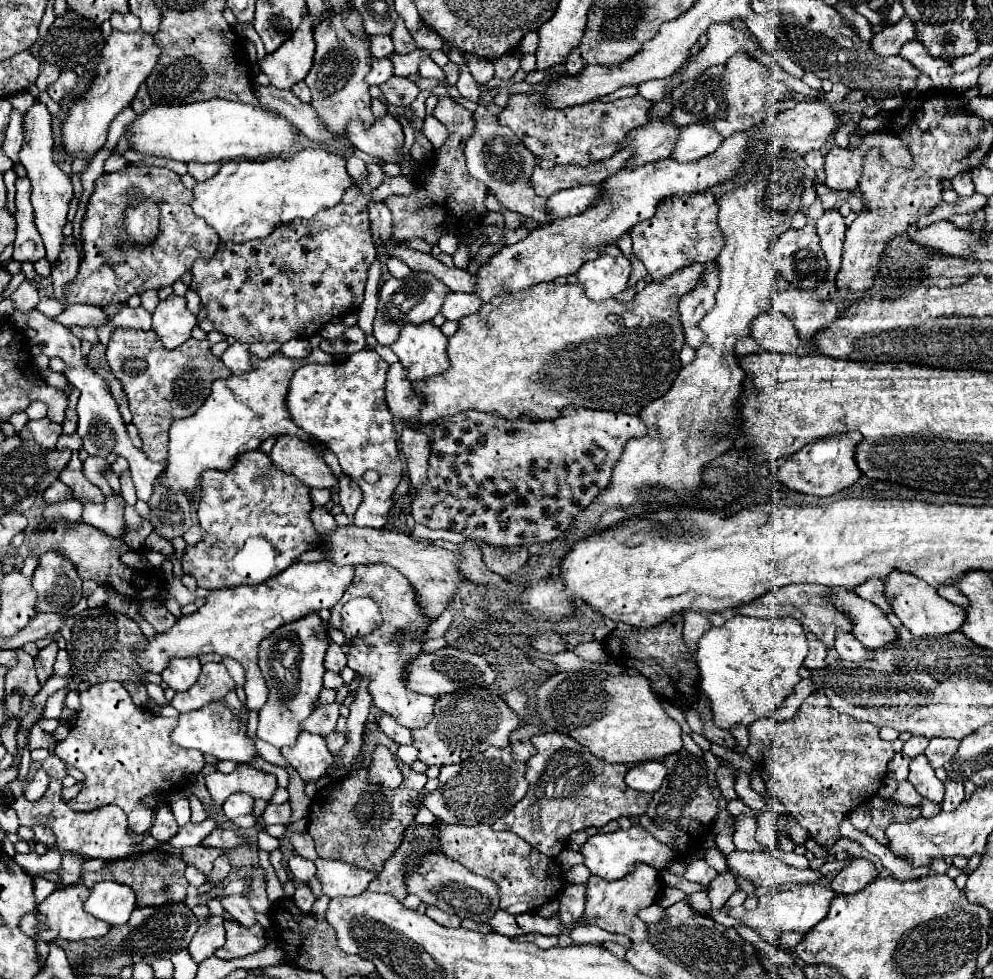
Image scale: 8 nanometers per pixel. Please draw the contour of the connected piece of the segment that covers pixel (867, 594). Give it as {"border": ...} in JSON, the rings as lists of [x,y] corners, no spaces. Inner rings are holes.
{"border":[[[867,579],[867,583],[861,583],[859,587],[855,587],[855,593],[867,601],[871,601],[873,605],[877,605],[883,613],[891,611],[887,599],[883,597],[883,581],[881,579]]]}

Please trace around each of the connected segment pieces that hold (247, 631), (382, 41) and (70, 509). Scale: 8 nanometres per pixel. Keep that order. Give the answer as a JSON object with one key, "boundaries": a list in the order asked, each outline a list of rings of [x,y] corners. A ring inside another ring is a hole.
{"boundaries":[[[[331,559],[317,563],[293,563],[287,567],[287,571],[281,571],[267,583],[211,591],[201,609],[197,609],[193,615],[181,617],[167,633],[161,633],[153,641],[139,647],[137,661],[145,671],[161,673],[167,667],[169,657],[197,657],[201,653],[229,655],[247,669],[247,707],[251,711],[259,711],[267,701],[265,679],[257,667],[259,643],[283,623],[291,623],[321,609],[331,609],[351,585],[355,577],[353,571],[353,567],[335,565]]],[[[375,35],[373,43],[371,43],[371,53],[373,57],[389,57],[395,53],[393,41],[389,35]]],[[[75,499],[63,501],[59,505],[47,505],[43,509],[45,519],[55,519],[55,517],[65,517],[67,521],[77,521],[81,519],[81,503]]]]}

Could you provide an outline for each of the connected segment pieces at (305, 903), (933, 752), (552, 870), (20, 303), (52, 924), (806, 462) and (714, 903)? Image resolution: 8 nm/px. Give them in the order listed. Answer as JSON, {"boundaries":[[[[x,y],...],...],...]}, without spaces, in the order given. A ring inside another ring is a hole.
{"boundaries":[[[[301,885],[301,887],[295,891],[293,901],[295,901],[295,905],[297,905],[301,911],[311,913],[311,907],[313,907],[313,903],[315,903],[315,895],[313,895],[313,891],[309,889],[309,885]]],[[[937,737],[937,739],[929,741],[929,747],[927,747],[925,755],[927,755],[931,767],[939,769],[955,755],[957,747],[959,747],[959,741],[955,741],[955,739],[939,739]]],[[[443,825],[441,829],[441,845],[443,853],[469,871],[477,875],[485,875],[499,885],[501,903],[499,909],[519,915],[529,911],[539,911],[541,905],[555,899],[559,895],[561,883],[555,873],[563,873],[555,859],[543,855],[535,847],[531,847],[525,839],[517,837],[511,831],[493,831],[491,825]]],[[[25,279],[19,287],[10,295],[15,310],[31,311],[37,308],[40,301],[38,291]]],[[[83,883],[59,887],[47,899],[39,903],[39,913],[43,919],[37,925],[53,929],[65,941],[83,941],[103,937],[111,925],[95,919],[83,911],[83,901],[87,899],[89,889]]],[[[851,431],[851,433],[823,437],[815,443],[809,443],[803,449],[799,449],[795,455],[791,455],[789,461],[785,461],[779,467],[777,479],[783,485],[787,485],[789,489],[799,491],[799,493],[819,495],[819,497],[835,495],[843,489],[851,487],[861,477],[861,471],[855,463],[855,449],[861,441],[863,441],[863,437],[857,431]]],[[[721,873],[717,875],[711,883],[709,883],[709,899],[711,899],[711,909],[721,909],[725,905],[725,901],[731,897],[731,893],[737,891],[737,883],[733,879],[733,875]]]]}

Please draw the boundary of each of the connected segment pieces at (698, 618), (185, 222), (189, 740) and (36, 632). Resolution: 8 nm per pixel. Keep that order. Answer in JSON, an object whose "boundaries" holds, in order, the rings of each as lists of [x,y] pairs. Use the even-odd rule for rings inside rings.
{"boundaries":[[[[687,611],[683,617],[685,617],[683,641],[685,641],[691,649],[695,649],[695,647],[697,647],[697,641],[701,639],[701,635],[711,629],[711,621],[709,621],[703,613],[699,613],[699,611],[691,611],[691,613]]],[[[123,167],[115,173],[103,173],[95,181],[95,191],[89,199],[83,219],[81,239],[85,245],[85,259],[79,275],[67,287],[69,303],[87,303],[107,307],[111,303],[125,303],[131,295],[141,295],[147,289],[173,285],[185,271],[191,269],[195,259],[209,259],[219,243],[219,237],[207,223],[191,211],[189,203],[193,191],[185,189],[179,175],[167,167]],[[151,197],[161,209],[159,235],[147,247],[131,247],[123,241],[121,213],[127,205]]],[[[209,703],[207,707],[191,713],[181,713],[175,731],[171,733],[171,741],[185,749],[197,749],[203,755],[213,755],[219,761],[231,759],[235,763],[247,763],[249,759],[257,757],[257,749],[253,741],[247,737],[247,727],[241,719],[227,709],[223,703]]],[[[39,613],[15,637],[3,639],[3,649],[19,649],[27,641],[39,641],[47,635],[57,635],[65,621],[67,621],[67,615],[63,613]]]]}

